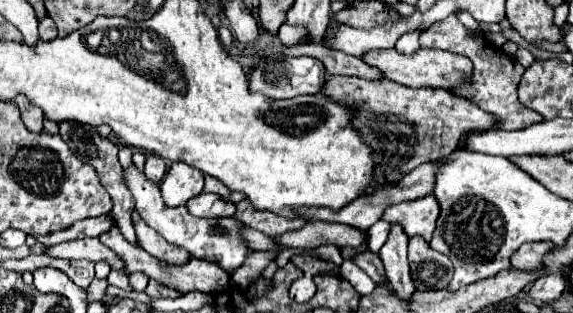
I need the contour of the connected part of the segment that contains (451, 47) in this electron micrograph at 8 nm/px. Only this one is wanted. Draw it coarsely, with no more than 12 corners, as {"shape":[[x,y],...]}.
{"shape":[[456,16],[420,34],[420,48],[472,60],[450,92],[520,130],[544,118],[518,102],[524,66]]}

